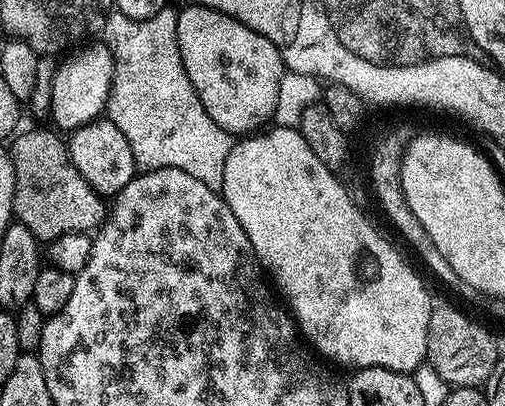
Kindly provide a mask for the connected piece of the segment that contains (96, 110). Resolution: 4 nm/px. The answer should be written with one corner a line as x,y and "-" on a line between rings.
104,43
85,45
78,47
83,47
83,49
75,48
69,54
71,57
63,65
61,62
54,70
48,113
50,117
54,116
55,123
53,122
53,124
59,130
73,131
79,129
81,125
88,124
89,121
99,120
103,116
106,101
110,98
110,88
114,78
112,51

